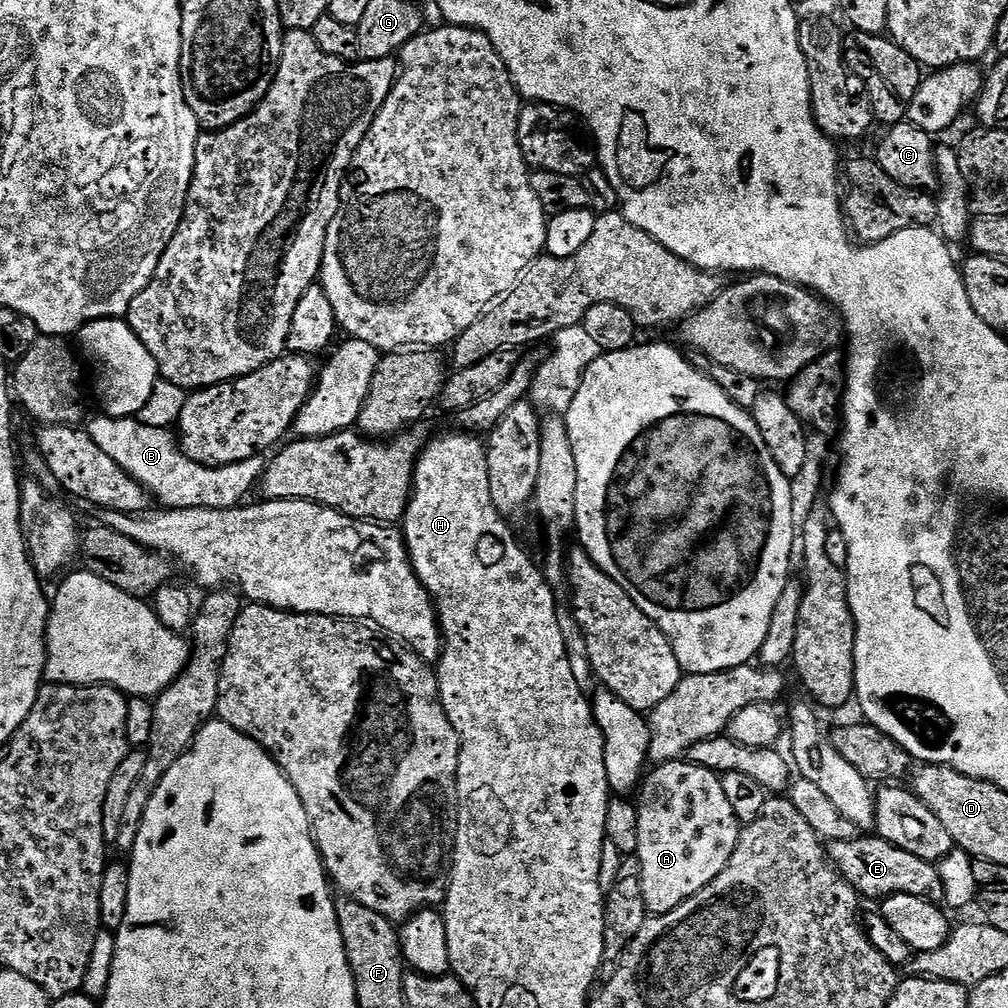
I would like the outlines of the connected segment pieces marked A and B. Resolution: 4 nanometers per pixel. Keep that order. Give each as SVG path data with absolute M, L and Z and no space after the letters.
M687 759L671 760L669 764L655 765L645 775L638 789L638 850L636 857L640 860L642 866L642 898L646 898L646 906L652 916L661 916L670 910L677 908L682 902L686 902L694 894L698 894L698 890L702 890L706 886L710 886L710 882L714 882L714 878L718 878L718 874L722 874L722 870L726 866L726 862L730 862L730 858L734 854L734 846L740 837L740 829L742 827L738 817L734 814L730 801L726 798L726 793L722 791L722 782L720 776L715 772L706 770L697 764L688 763Z
M103 414L87 423L88 436L110 458L127 471L140 485L169 508L234 508L251 488L257 487L264 475L266 460L263 455L246 458L237 464L221 468L207 468L205 464L186 458L177 437L164 428L148 427L135 417L114 419Z

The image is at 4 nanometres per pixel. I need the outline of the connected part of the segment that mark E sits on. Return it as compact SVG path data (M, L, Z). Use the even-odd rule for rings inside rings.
M861 834L856 839L846 842L831 842L827 845L826 851L829 860L836 865L837 872L842 874L842 878L846 882L850 882L850 886L860 893L861 897L880 896L879 898L887 898L898 894L910 894L911 896L923 896L931 900L933 904L944 904L944 887L939 867L933 861L918 858L918 854L910 854L890 842L881 840L875 834Z

